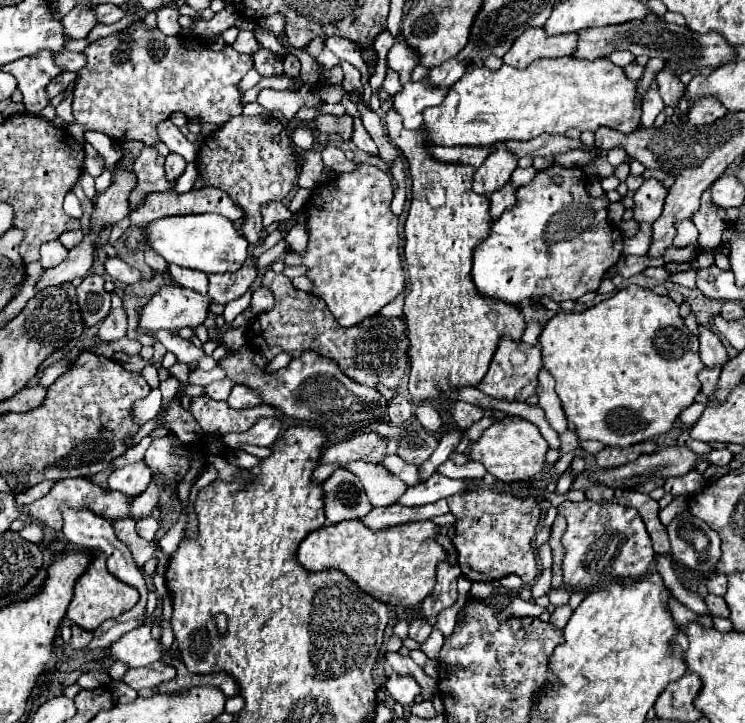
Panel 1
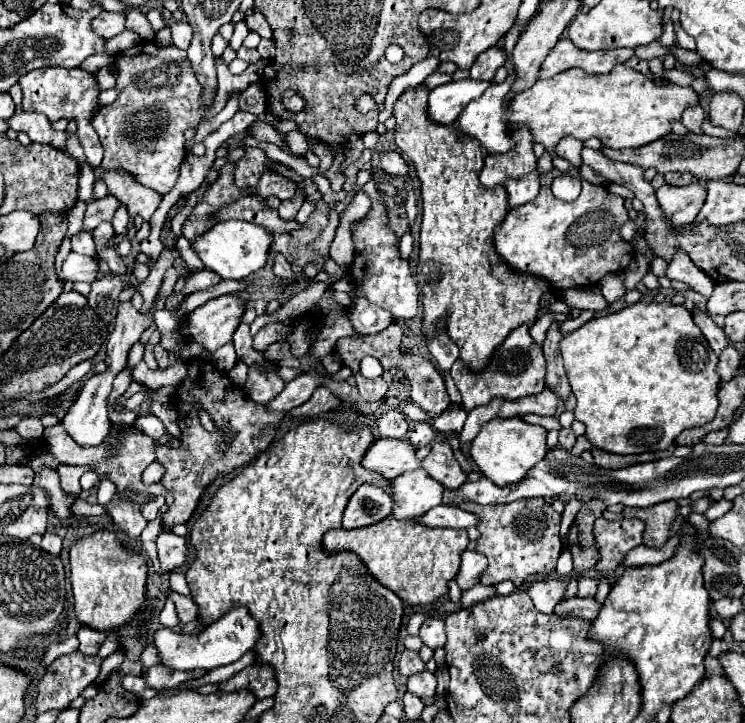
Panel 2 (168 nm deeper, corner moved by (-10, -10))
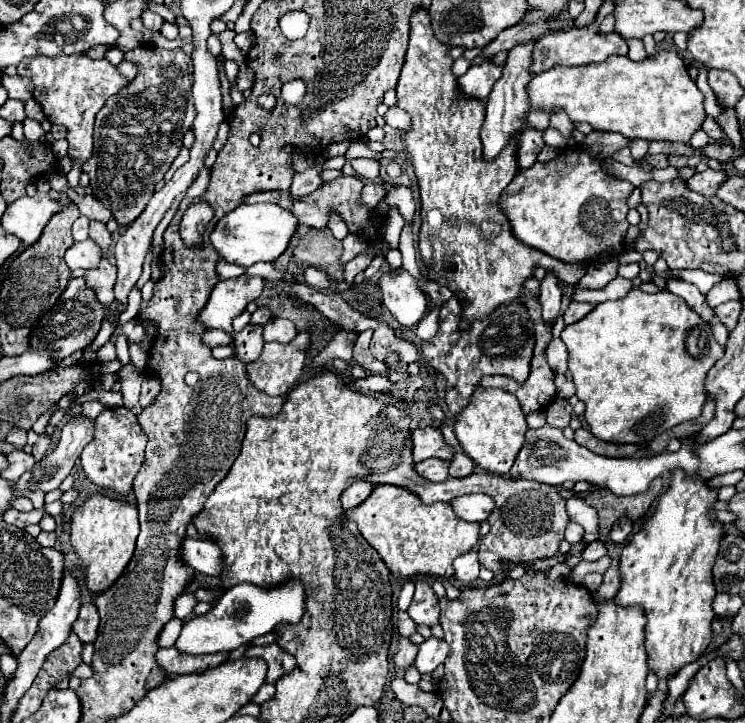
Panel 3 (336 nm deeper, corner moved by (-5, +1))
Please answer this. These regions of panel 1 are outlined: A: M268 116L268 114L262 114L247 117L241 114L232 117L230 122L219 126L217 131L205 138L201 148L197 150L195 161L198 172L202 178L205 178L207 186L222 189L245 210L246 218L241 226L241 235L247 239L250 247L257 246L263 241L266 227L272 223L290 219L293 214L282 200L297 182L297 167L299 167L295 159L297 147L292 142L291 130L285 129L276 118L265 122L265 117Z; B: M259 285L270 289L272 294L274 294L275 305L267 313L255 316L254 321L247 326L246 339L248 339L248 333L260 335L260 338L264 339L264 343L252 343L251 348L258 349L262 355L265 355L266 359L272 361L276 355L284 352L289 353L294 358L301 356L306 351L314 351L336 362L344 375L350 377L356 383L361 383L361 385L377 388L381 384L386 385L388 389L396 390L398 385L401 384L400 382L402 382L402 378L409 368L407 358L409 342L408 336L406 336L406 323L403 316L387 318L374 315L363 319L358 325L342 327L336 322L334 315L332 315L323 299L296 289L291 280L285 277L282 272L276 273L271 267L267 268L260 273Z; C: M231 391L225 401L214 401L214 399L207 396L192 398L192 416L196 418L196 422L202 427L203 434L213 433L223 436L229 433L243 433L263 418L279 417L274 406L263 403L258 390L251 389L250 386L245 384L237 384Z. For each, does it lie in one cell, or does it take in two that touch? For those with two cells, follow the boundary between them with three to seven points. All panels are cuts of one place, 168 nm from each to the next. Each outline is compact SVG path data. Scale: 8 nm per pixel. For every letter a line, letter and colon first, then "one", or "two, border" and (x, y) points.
A: two, border (281, 201), (270, 200), (261, 206), (261, 223), (264, 228)
B: one
C: two, border (227, 400), (226, 402), (229, 406), (237, 409), (246, 409), (262, 402)

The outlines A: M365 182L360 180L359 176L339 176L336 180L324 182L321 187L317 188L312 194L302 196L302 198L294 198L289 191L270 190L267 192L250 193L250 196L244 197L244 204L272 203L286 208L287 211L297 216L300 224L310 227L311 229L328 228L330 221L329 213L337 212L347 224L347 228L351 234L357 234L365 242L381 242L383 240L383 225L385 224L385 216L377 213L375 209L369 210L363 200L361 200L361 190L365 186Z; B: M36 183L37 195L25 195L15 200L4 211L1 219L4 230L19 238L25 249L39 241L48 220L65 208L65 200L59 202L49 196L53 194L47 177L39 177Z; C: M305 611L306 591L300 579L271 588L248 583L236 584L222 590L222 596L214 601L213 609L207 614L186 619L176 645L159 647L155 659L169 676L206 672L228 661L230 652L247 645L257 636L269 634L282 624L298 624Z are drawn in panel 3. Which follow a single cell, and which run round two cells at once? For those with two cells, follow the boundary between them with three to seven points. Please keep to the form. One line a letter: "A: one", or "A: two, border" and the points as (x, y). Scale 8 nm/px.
A: one
B: one
C: two, border (176, 645), (181, 651), (192, 654), (209, 654), (217, 651), (227, 651), (229, 653)

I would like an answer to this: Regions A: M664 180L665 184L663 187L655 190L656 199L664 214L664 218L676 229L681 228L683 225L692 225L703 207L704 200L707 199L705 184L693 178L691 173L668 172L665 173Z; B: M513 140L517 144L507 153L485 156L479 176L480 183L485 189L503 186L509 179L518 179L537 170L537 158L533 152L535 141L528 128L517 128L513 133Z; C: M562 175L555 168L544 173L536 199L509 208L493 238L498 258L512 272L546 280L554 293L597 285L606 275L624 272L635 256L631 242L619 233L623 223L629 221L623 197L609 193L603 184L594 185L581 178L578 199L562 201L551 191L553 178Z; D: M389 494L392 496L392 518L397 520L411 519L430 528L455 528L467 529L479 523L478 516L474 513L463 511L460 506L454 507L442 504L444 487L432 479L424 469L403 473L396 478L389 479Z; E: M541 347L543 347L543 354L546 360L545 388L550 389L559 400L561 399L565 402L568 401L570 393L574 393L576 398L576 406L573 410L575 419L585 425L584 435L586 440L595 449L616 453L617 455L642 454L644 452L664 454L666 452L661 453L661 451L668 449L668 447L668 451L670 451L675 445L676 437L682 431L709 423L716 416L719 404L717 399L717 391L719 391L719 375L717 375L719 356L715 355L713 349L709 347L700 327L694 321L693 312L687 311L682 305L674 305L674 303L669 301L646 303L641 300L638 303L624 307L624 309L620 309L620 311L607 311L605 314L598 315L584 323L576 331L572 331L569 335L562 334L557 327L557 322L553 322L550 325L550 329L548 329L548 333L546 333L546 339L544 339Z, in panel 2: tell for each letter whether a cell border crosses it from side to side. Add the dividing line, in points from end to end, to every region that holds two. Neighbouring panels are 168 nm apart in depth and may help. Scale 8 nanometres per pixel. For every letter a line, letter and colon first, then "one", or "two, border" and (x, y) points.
A: two, border (693, 178), (684, 185), (665, 184)
B: one
C: one
D: two, border (441, 504), (433, 506), (416, 516), (413, 520)
E: two, border (565, 335), (558, 345), (564, 372), (572, 392)

